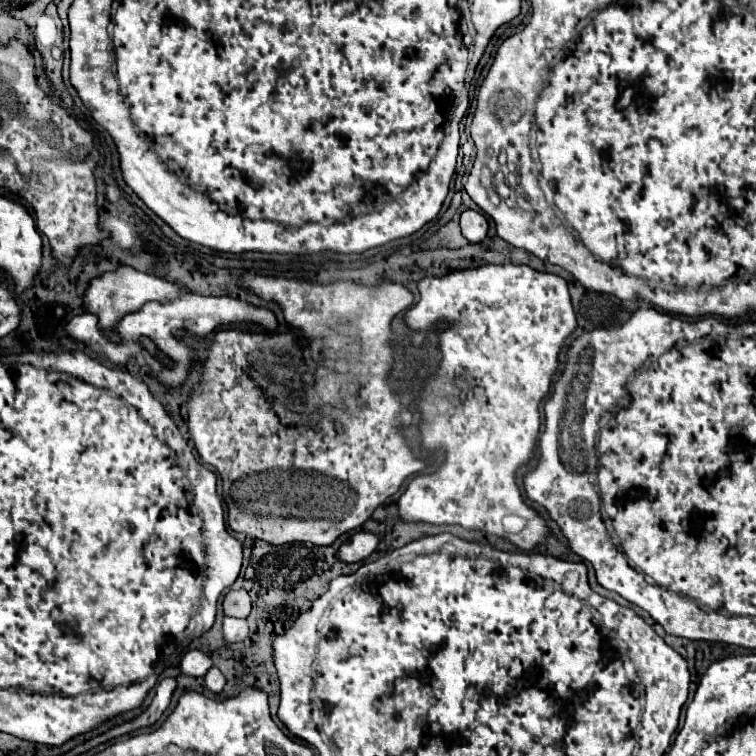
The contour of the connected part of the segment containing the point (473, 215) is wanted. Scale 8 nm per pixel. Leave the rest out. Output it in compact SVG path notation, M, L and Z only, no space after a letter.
M464 210L460 214L460 228L468 242L482 242L488 232L488 220L476 210Z

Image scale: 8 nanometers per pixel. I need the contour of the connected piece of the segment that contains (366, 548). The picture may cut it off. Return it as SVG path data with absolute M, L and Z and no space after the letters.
M356 532L352 534L340 548L338 548L338 558L342 562L360 562L368 558L378 546L378 538L370 532Z

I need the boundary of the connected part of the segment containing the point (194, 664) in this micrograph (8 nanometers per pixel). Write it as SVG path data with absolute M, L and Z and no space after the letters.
M200 650L186 652L180 662L180 670L186 676L204 676L210 668L212 668L212 660L208 658L208 654L204 654Z

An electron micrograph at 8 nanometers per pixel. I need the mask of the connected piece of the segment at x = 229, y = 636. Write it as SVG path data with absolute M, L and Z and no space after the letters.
M224 618L224 640L226 642L240 642L248 636L248 624L240 618Z

